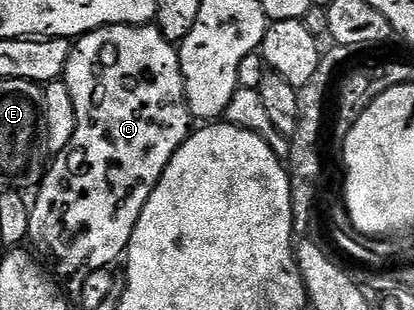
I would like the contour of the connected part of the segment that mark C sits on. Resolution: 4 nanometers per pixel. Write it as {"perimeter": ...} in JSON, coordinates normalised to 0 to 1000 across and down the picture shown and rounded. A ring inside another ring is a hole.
{"perimeter":[[[283,74],[275,87],[242,87],[234,100],[213,100],[174,142],[167,194],[157,213],[152,261],[171,300],[171,326],[181,326],[186,400],[181,403],[176,448],[167,458],[162,484],[155,494],[140,497],[130,510],[138,513],[130,526],[126,516],[123,535],[111,548],[94,594],[94,613],[87,619],[87,626],[92,623],[89,658],[82,652],[75,668],[70,771],[75,784],[89,794],[92,813],[87,810],[87,819],[150,903],[186,897],[186,903],[193,903],[198,894],[229,881],[239,868],[273,855],[273,845],[283,832],[290,839],[304,819],[312,781],[316,777],[316,752],[345,687],[345,661],[355,661],[355,648],[365,635],[374,597],[394,571],[413,506],[447,465],[449,448],[457,445],[471,387],[457,365],[457,329],[447,310],[447,252],[437,232],[437,184],[430,155],[420,142],[406,139],[391,119],[389,100],[374,81],[309,87],[307,81],[287,81]]]}

